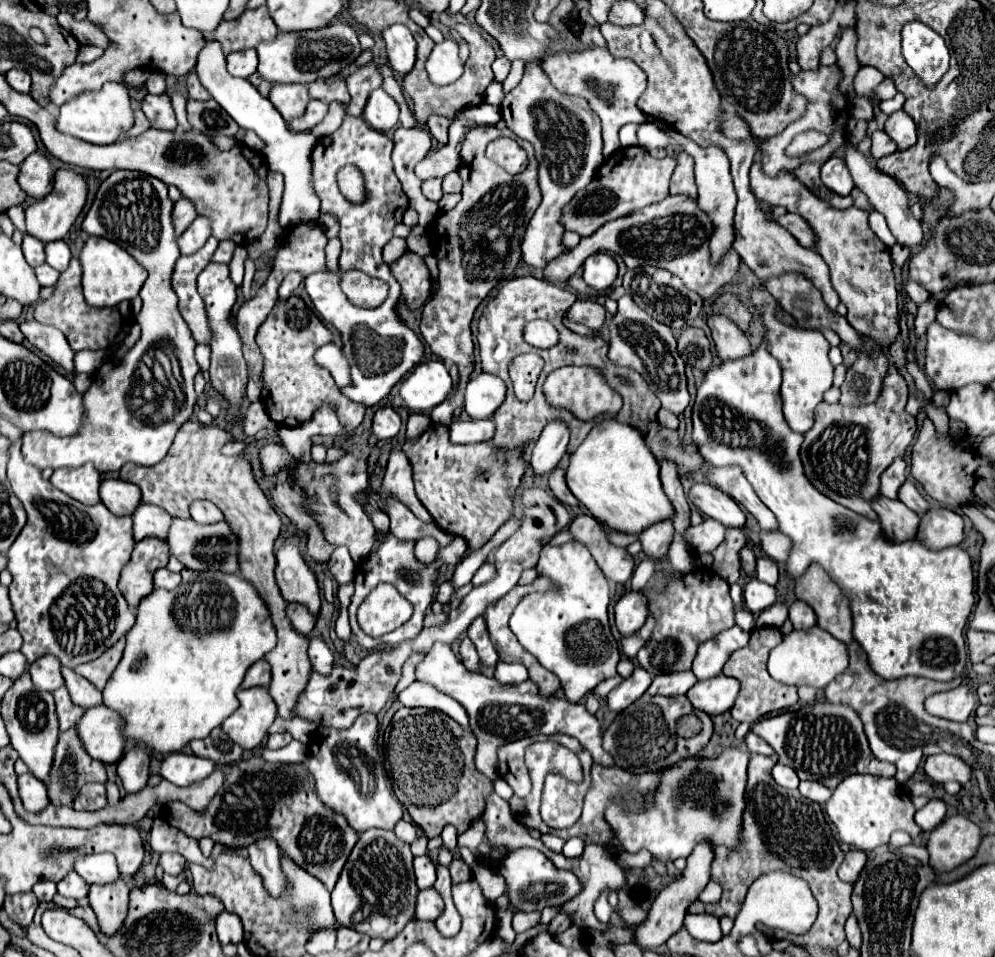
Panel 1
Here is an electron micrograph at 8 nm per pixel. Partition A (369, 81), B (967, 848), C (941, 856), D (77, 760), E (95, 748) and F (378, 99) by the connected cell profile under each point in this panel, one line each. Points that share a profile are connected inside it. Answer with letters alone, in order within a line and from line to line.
A
B C
D
E
F

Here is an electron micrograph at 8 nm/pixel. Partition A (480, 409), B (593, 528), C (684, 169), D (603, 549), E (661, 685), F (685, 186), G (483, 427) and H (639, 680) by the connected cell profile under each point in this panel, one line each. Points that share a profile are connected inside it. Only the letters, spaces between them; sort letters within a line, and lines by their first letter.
A
B D
C F
E
G
H

